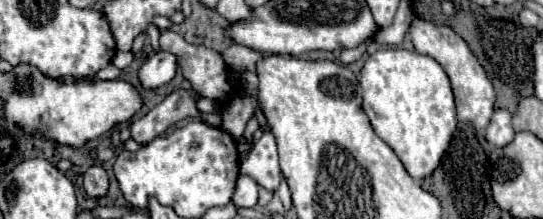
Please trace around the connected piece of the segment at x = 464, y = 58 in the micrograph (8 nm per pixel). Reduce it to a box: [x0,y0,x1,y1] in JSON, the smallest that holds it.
[411,18,495,130]

